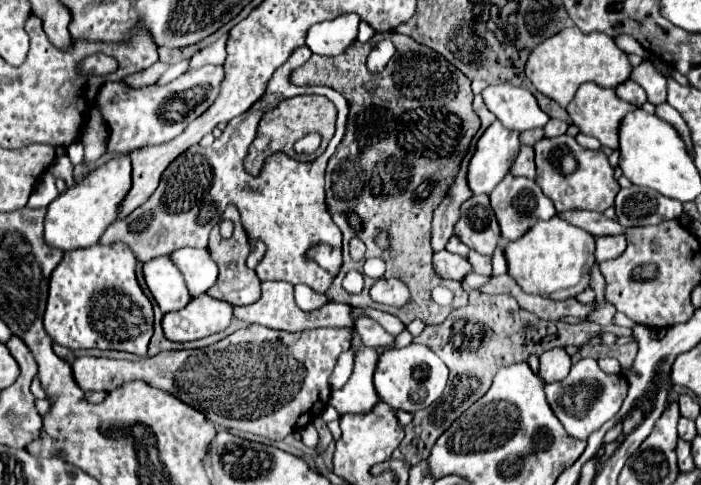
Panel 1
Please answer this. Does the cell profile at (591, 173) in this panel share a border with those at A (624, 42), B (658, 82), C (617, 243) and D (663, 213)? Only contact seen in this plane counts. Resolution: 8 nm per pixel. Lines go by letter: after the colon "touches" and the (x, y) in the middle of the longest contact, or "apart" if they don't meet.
A: apart
B: apart
C: apart
D: touches (615, 197)

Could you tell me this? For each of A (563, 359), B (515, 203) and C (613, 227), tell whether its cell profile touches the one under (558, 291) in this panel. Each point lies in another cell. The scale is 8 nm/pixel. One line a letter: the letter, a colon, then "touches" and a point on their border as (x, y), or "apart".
A: apart
B: touches (531, 227)
C: touches (577, 226)

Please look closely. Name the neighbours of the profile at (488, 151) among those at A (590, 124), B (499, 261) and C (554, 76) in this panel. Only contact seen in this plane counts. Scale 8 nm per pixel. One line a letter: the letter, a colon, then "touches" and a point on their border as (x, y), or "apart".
A: apart
B: apart
C: apart

